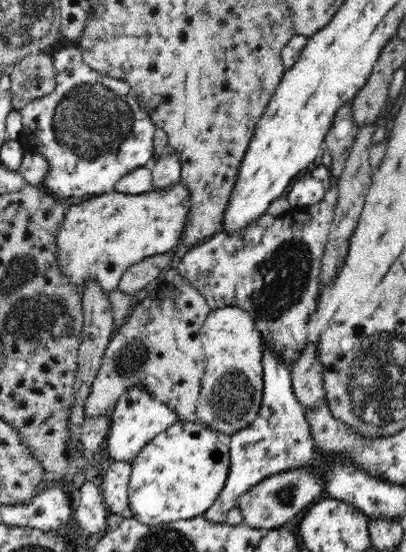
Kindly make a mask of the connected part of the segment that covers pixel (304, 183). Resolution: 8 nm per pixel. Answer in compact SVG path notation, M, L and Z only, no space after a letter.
M320 164L308 174L300 176L300 179L290 188L287 199L292 208L312 206L324 198L330 186L330 169Z

